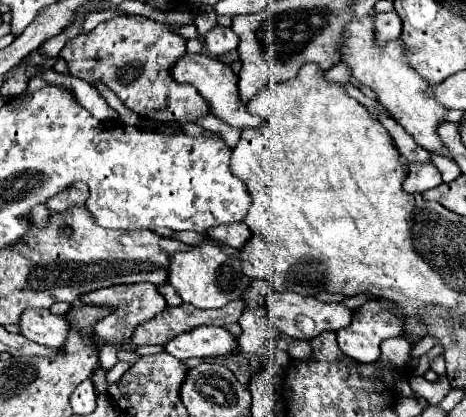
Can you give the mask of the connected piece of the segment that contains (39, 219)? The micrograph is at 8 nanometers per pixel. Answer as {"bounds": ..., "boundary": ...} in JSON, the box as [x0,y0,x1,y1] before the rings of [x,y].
{"bounds":[31,204,49,228],"boundary":[[[40,204],[32,209],[31,219],[37,227],[44,228],[48,225],[49,214],[46,204]]]}

